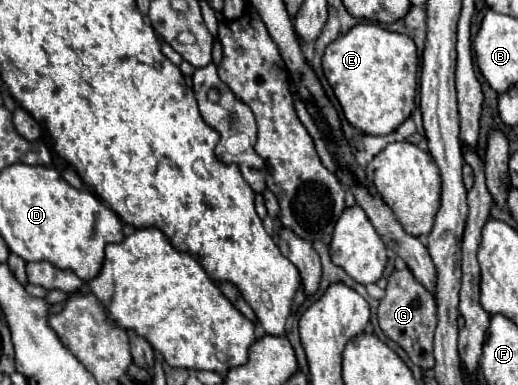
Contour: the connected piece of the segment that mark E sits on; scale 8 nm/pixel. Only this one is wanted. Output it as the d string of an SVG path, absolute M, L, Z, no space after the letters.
M377 23L355 25L349 33L327 45L323 53L323 73L343 109L345 119L363 133L389 135L393 133L415 109L417 93L417 51L411 37L387 31Z

